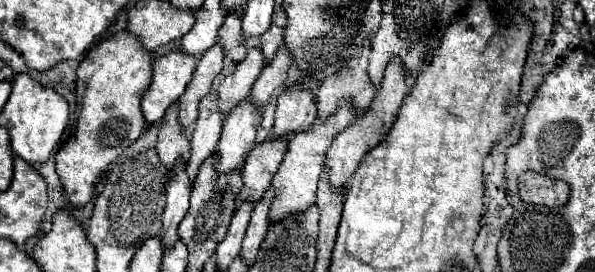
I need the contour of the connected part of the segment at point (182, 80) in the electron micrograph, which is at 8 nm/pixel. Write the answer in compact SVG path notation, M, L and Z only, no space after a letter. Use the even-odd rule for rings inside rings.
M178 51L154 61L152 83L142 97L142 113L148 125L158 123L166 109L182 97L192 79L196 63L198 61L194 61L194 57L182 57Z

